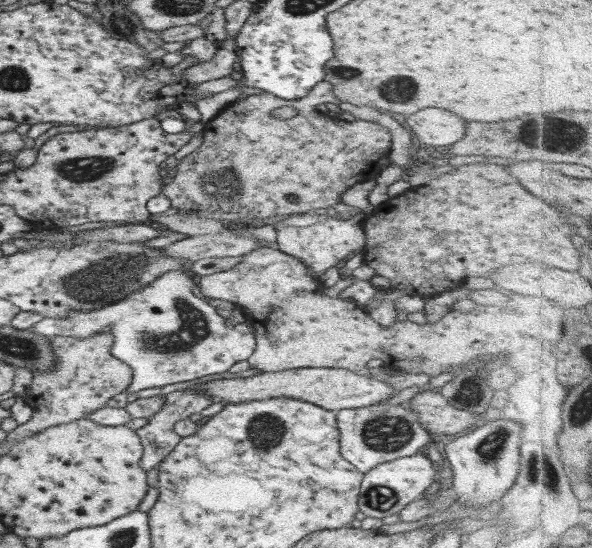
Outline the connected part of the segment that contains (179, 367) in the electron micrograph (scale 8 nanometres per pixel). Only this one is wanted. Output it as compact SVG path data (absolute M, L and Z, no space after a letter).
M170 269L125 299L92 311L71 312L68 323L62 319L42 318L32 324L30 330L48 338L66 331L76 338L86 338L94 332L110 332L111 355L128 365L132 374L127 392L221 374L234 363L248 360L255 349L254 330L246 322L226 325L213 306L192 294L195 285L195 277L189 272Z

